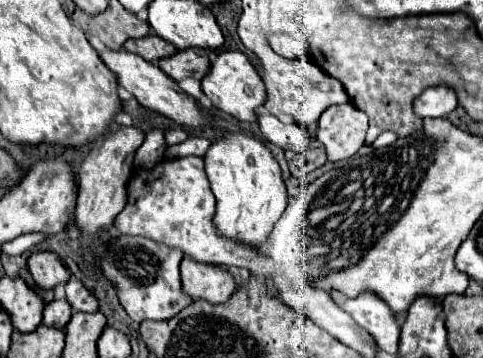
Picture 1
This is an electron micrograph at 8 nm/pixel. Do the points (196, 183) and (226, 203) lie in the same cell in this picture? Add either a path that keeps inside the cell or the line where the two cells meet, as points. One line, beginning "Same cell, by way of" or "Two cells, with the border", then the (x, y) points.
Two cells, with the border (203, 159), (210, 187), (216, 198), (216, 211), (214, 211), (213, 216), (214, 229), (218, 232), (218, 237), (225, 237), (228, 241), (234, 242)

